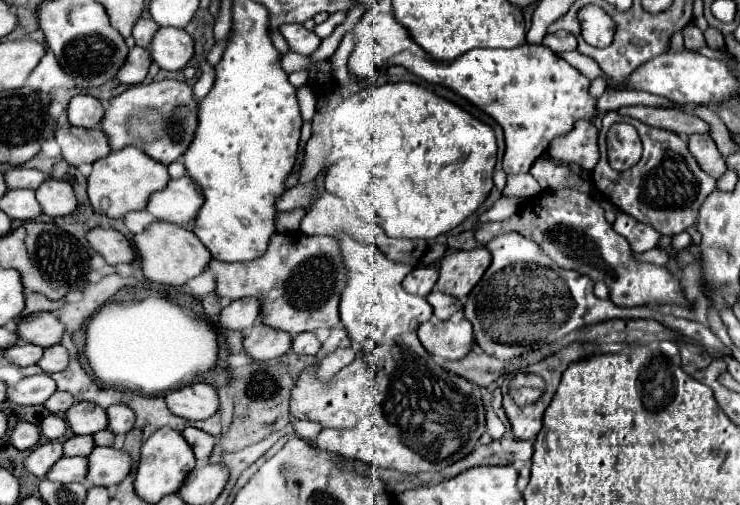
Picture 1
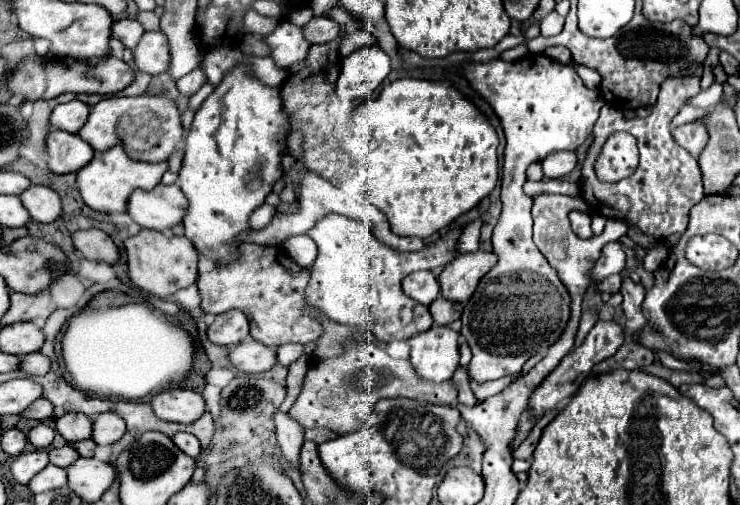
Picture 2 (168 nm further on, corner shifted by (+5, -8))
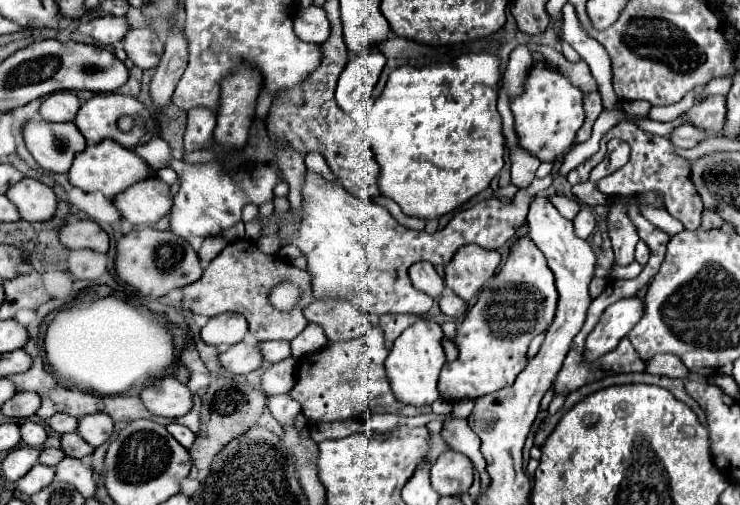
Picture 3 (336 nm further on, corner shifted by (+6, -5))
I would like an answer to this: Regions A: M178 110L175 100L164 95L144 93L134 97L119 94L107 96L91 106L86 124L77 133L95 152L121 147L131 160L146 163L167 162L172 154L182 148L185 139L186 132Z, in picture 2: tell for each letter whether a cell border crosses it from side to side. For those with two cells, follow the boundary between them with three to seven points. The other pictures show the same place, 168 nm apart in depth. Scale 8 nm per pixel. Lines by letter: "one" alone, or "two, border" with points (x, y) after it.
A: one

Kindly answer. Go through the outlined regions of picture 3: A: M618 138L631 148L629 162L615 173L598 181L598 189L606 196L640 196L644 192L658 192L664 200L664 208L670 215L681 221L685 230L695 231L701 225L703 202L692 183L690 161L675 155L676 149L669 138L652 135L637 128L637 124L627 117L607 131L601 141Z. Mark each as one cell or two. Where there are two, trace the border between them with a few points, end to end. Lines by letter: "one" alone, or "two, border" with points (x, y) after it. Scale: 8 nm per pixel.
A: one

